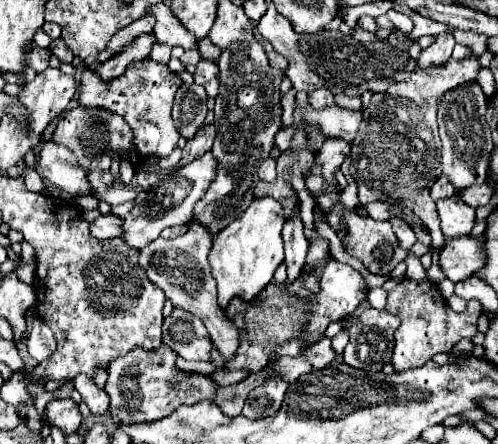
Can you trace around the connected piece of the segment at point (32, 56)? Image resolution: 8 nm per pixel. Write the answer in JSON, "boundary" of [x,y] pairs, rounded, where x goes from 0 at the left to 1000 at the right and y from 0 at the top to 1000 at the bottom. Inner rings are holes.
{"boundary":[[[66,92],[58,97],[58,133],[50,137],[54,151],[66,151],[74,164],[86,160],[94,146],[98,146],[98,128],[102,128],[102,115],[98,110],[82,110],[74,106]]]}

